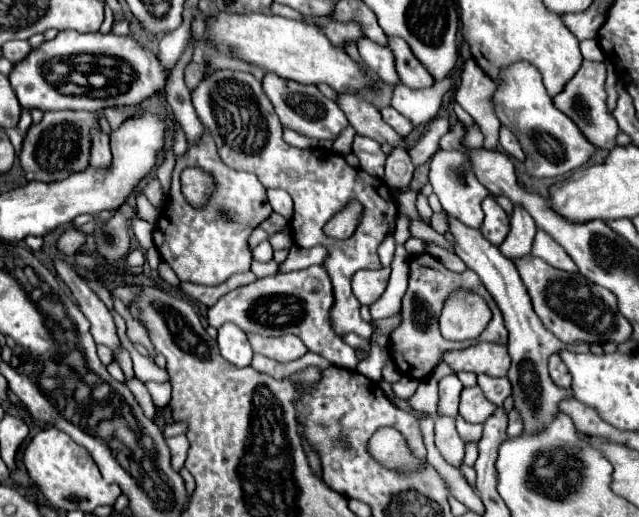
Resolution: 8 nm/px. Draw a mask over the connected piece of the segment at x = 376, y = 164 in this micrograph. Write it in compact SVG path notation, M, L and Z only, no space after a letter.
M356 136L354 144L352 144L354 154L360 160L360 168L364 172L368 172L370 176L378 176L384 178L384 164L386 164L386 154L382 152L380 144L372 138L364 138L364 136Z

